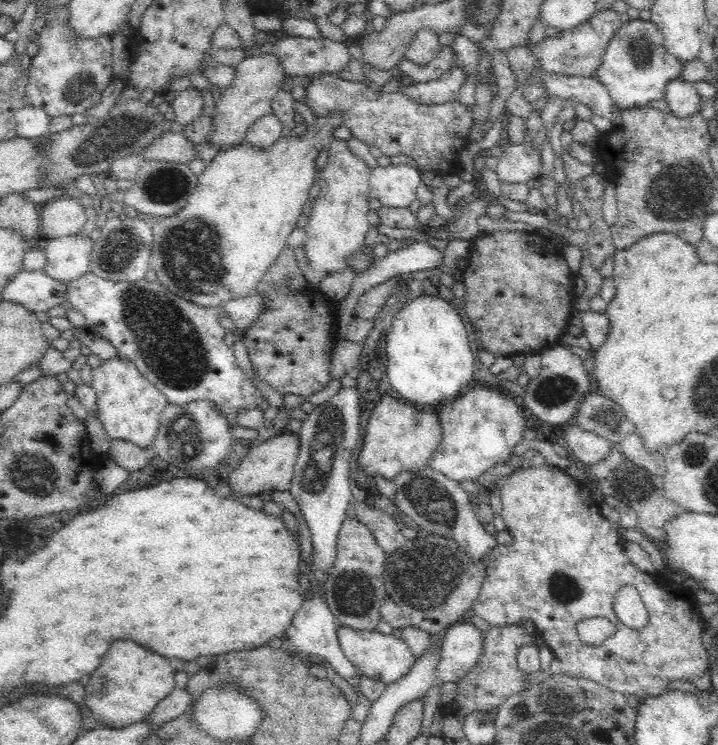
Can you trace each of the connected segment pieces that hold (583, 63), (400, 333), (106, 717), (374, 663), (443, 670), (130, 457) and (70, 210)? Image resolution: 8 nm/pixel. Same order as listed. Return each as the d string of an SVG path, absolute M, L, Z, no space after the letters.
M611 8L597 11L589 20L576 26L576 28L563 30L553 37L545 36L539 41L532 41L531 43L527 41L524 45L536 57L541 70L566 76L592 77L596 68L600 66L602 58L604 58L608 42L614 38L614 34L622 26L619 18L620 13L620 11Z
M418 295L399 308L386 337L386 349L387 377L398 400L438 408L475 383L474 356L462 317L438 295Z
M116 640L112 642L108 654L104 656L104 662L100 668L96 668L90 674L90 682L86 684L86 704L94 714L94 722L98 725L110 728L122 728L144 721L155 709L156 704L166 698L175 688L174 670L170 668L168 660L152 650L146 650L144 646L132 642L132 640Z
M344 625L336 628L336 633L342 652L356 666L358 672L384 684L389 685L400 680L410 672L412 665L416 662L417 658L414 657L414 653L406 645L406 642L401 638L395 638L393 635L381 634L376 630L354 629Z
M458 622L450 626L440 646L436 678L440 682L458 682L482 656L483 633L472 623Z
M112 439L109 452L109 456L129 472L142 470L154 455L156 450L152 446L141 447L122 439Z
M60 197L54 202L40 207L42 237L51 239L59 236L73 235L83 230L88 220L84 205L72 197Z

